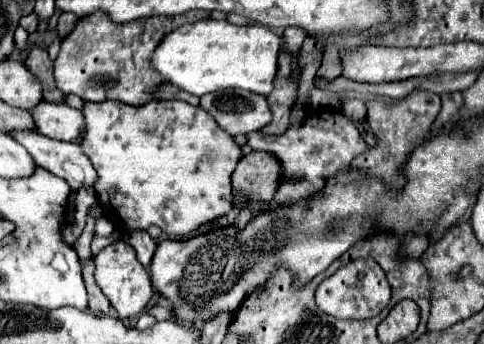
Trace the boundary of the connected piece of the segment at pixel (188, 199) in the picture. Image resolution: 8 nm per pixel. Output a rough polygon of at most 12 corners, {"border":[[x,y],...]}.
{"border":[[85,102],[103,214],[191,236],[241,148],[201,106]]}

